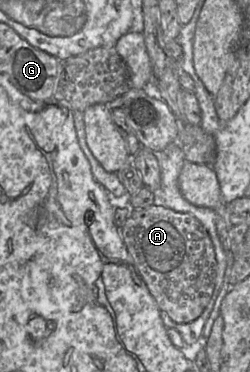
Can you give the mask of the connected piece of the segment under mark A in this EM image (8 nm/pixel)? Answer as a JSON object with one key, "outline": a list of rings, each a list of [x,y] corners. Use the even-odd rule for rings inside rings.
{"outline":[[[157,201],[150,207],[132,210],[120,233],[138,274],[159,309],[166,312],[175,323],[186,324],[195,321],[212,298],[217,273],[214,246],[200,221],[189,213],[176,212]]]}

